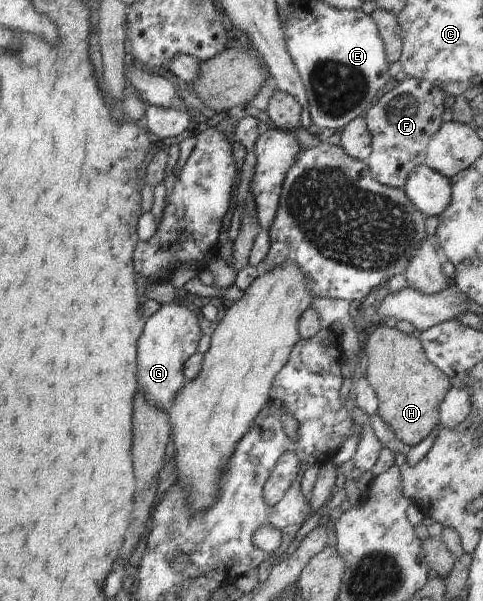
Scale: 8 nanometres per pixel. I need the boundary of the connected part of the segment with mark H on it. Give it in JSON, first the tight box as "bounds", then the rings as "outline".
{"bounds":[363,326,452,447],"outline":[[[377,326],[369,337],[364,337],[367,345],[363,346],[364,373],[368,375],[368,382],[374,389],[378,399],[378,415],[391,426],[395,435],[409,447],[421,443],[435,426],[440,423],[440,405],[446,393],[452,387],[449,376],[429,361],[421,342],[415,336],[406,334],[396,327]]]}

